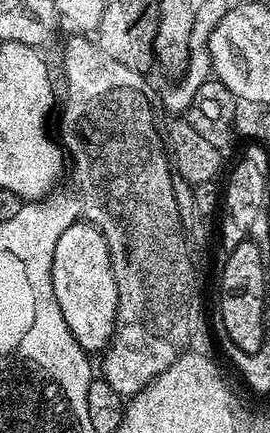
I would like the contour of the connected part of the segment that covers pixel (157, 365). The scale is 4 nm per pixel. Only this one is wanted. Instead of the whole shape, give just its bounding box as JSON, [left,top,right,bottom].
[60,34,204,398]

